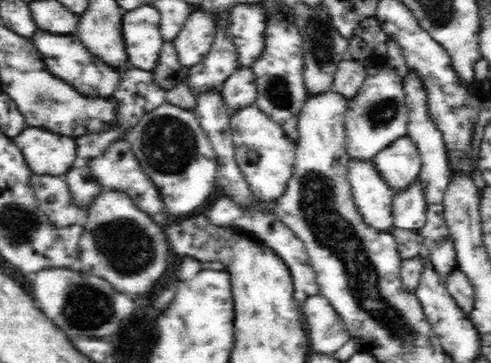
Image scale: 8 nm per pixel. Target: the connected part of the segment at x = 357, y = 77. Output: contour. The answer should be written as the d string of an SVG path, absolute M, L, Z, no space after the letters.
M350 58L343 59L333 77L333 90L347 99L353 98L367 76L367 68L362 62Z

